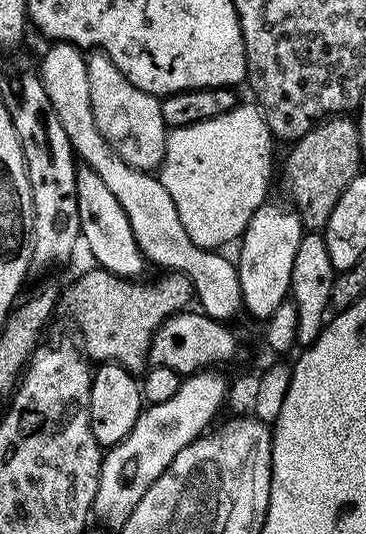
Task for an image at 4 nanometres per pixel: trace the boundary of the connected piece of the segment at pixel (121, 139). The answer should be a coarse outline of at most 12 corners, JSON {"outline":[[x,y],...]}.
{"outline":[[87,55],[90,112],[136,170],[164,161],[160,98]]}

